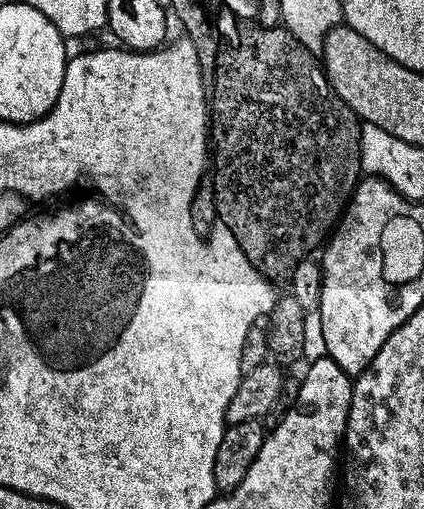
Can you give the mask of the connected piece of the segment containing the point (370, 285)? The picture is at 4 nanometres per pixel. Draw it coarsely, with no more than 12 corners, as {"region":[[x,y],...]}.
{"region":[[358,181],[319,258],[327,355],[362,374],[400,326],[381,218],[401,196]]}

